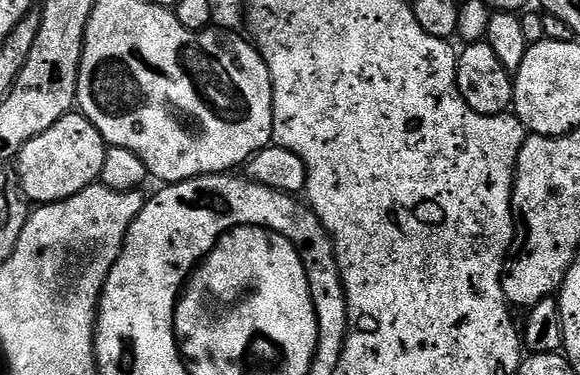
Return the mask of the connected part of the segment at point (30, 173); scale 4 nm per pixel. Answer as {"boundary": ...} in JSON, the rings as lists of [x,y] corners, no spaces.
{"boundary":[[[71,113],[60,117],[52,129],[44,129],[40,137],[32,137],[32,141],[20,149],[16,174],[23,195],[31,204],[41,205],[59,203],[88,189],[102,178],[107,146],[106,138],[85,115]]]}

